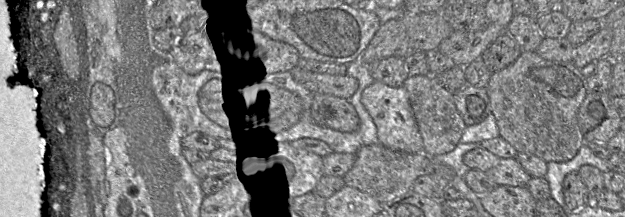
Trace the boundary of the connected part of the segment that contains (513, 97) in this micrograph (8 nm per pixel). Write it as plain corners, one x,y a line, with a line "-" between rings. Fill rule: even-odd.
522,51
512,64
491,74
486,90
499,136
509,142
518,153
533,154
546,162
565,162
573,159
585,144
578,125
578,112
588,94
586,78
572,62
547,60
536,51

